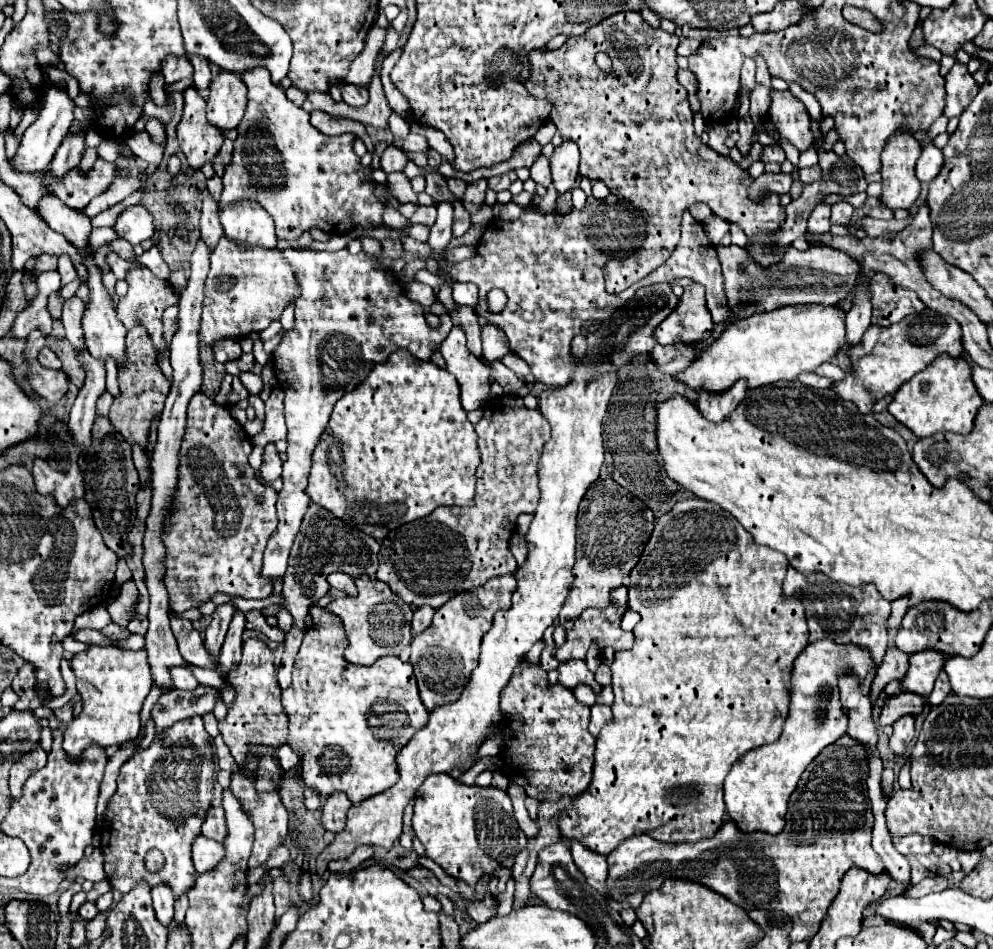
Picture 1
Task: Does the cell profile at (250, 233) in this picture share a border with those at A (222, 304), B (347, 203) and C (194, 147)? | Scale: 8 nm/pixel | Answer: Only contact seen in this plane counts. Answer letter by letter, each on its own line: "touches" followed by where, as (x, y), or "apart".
A: touches (246, 244)
B: touches (261, 206)
C: apart

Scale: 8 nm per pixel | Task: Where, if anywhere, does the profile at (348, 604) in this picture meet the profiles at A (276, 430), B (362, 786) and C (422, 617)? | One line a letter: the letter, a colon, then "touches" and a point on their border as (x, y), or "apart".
A: apart
B: touches (345, 640)
C: touches (410, 620)

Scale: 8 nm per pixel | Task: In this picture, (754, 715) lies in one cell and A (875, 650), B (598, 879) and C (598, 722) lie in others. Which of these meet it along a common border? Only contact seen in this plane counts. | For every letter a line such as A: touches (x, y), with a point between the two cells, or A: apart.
A: touches (800, 602)
B: touches (588, 848)
C: touches (608, 722)

